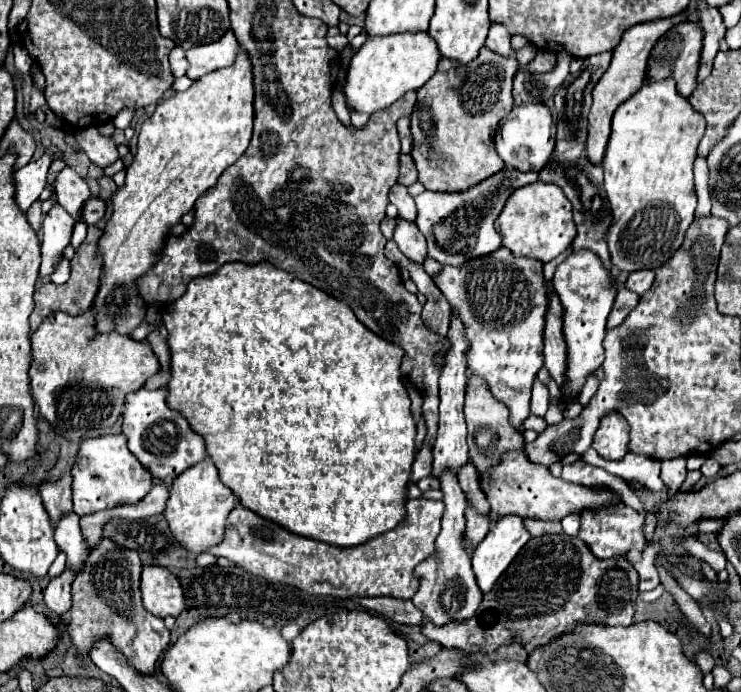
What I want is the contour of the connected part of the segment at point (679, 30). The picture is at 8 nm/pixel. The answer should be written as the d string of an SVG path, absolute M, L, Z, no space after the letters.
M681 22L677 26L673 26L669 32L665 32L657 44L653 46L651 54L649 54L649 62L647 62L647 74L645 74L645 82L655 82L655 80L665 80L671 78L677 84L677 90L681 96L689 98L691 92L695 90L697 84L697 68L699 68L699 48L703 46L703 32L699 32L699 24L697 22Z

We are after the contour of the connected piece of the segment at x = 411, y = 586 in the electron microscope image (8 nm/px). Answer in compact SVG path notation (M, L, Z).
M407 500L407 518L393 528L391 532L385 532L383 536L371 538L363 546L355 548L337 548L331 544L323 544L311 538L303 538L297 534L287 532L285 528L277 526L271 520L261 518L259 514L247 510L245 506L237 504L231 514L227 516L227 526L225 526L225 538L221 544L215 544L207 548L207 552L215 556L229 558L249 574L261 576L267 582L273 584L289 584L295 586L307 594L323 594L323 596L337 596L337 598L361 598L361 596L391 596L391 598L401 598L409 600L417 588L419 588L419 578L413 574L415 566L421 564L425 558L435 554L435 538L439 536L441 530L441 514L443 514L443 502L435 500Z

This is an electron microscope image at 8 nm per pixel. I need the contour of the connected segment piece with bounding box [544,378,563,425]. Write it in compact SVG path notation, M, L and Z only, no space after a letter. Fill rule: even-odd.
M551 378L547 387L549 390L549 408L544 418L548 425L555 425L563 420L563 411L558 405L560 390L553 378Z

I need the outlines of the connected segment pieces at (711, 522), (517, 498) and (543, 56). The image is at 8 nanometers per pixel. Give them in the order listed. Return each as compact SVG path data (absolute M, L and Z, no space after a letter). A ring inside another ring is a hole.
M702 519L698 522L698 531L700 533L716 533L724 523L724 519Z
M523 450L505 452L495 468L489 468L479 476L479 486L487 496L491 512L499 516L517 514L523 518L539 518L539 520L563 520L567 514L581 512L583 508L603 508L603 504L609 504L611 498L617 496L611 490L597 492L555 478L545 466L531 464L523 454Z
M537 50L535 60L531 60L527 64L529 72L549 72L555 66L555 52L547 52L547 50Z

